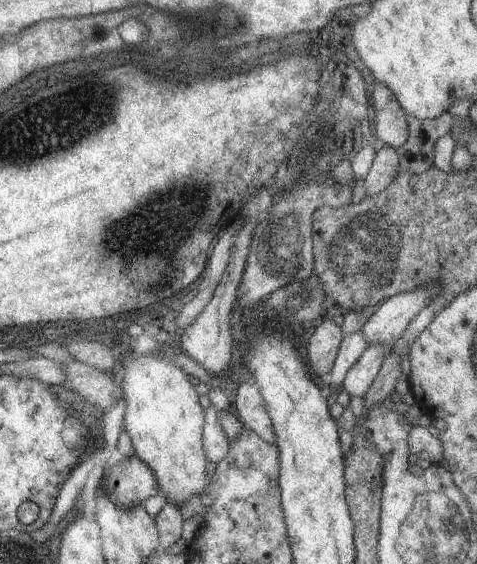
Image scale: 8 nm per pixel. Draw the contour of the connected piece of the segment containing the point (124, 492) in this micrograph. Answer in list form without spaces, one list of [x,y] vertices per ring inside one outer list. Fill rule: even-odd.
[[[137,456],[124,457],[115,465],[104,470],[97,485],[105,491],[109,501],[118,510],[128,510],[129,508],[143,504],[147,498],[158,497],[160,491],[153,472]]]

